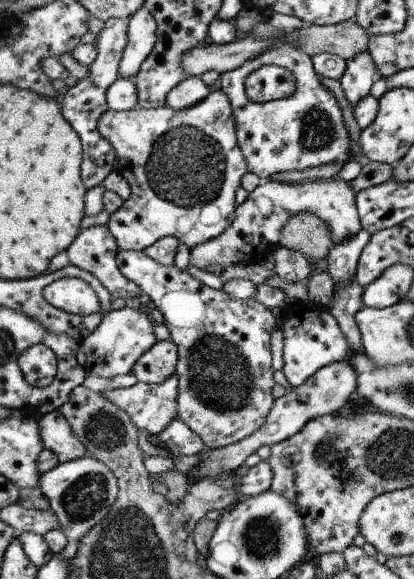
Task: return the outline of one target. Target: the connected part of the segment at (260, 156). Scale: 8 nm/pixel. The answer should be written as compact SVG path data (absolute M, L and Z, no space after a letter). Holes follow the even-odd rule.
M283 43L273 46L263 55L254 60L245 62L243 66L229 72L220 74L218 87L226 92L234 108L234 119L237 123L237 137L242 153L246 157L247 173L254 173L261 180L268 180L273 174L284 171L301 171L310 167L317 167L333 161L345 164L351 160L350 137L346 128L341 106L337 98L319 81L314 72L312 58L306 53ZM264 65L276 65L289 70L296 77L296 90L292 96L285 99L255 103L249 100L245 92L245 80L251 72L257 71Z

